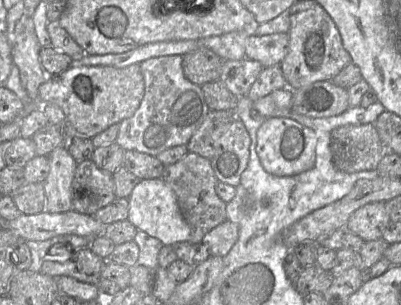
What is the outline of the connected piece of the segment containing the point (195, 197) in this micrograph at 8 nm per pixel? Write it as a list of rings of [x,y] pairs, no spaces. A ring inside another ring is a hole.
[[[188,152],[182,159],[164,167],[161,179],[173,191],[183,218],[191,229],[189,243],[201,243],[204,236],[227,220],[226,203],[217,195],[215,176],[209,159]]]

